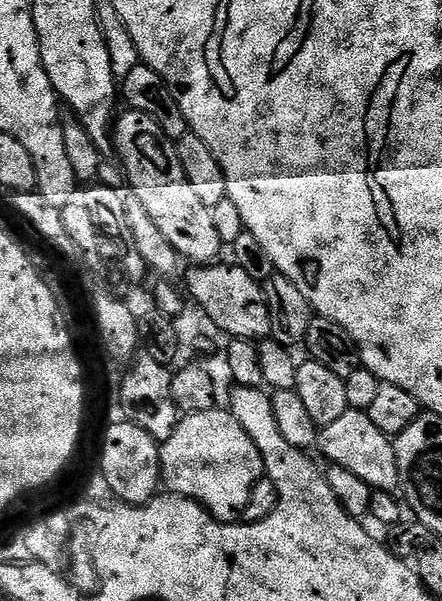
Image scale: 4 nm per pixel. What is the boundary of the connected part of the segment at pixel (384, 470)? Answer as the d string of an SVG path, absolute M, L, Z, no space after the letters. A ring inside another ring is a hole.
M348 408L339 419L334 419L334 423L323 426L318 433L318 449L324 452L328 463L346 467L346 471L358 475L358 479L362 479L373 491L392 491L397 488L400 472L393 438L378 431L363 409Z

